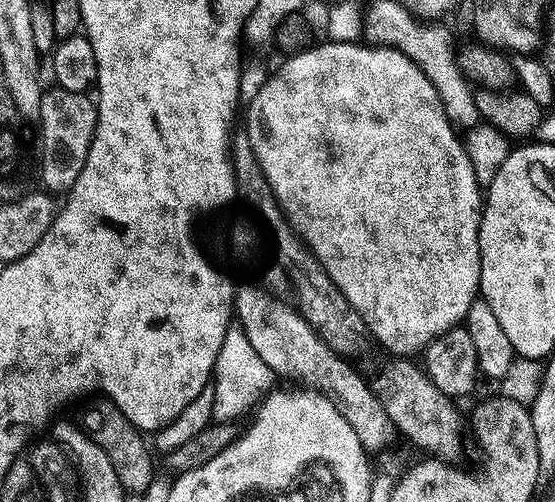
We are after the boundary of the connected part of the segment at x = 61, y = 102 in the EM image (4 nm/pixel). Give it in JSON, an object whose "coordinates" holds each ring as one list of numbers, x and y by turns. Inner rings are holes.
{"coordinates":[[45,90,40,97,40,179,52,193,66,193,78,181,96,132,96,104,87,94]]}

